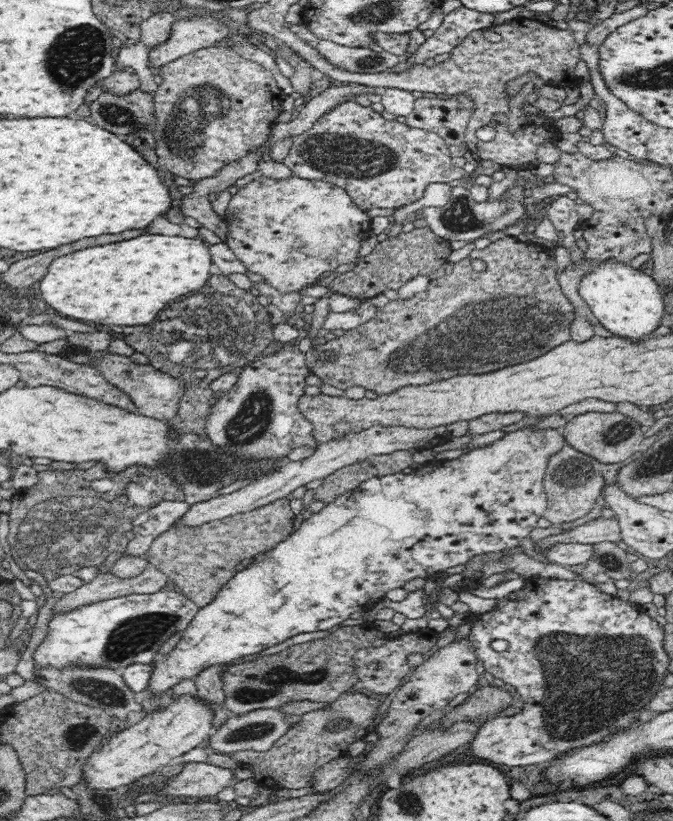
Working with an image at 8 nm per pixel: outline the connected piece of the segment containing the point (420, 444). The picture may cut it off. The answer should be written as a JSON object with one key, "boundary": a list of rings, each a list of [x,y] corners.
{"boundary":[[[374,426],[374,428],[368,428],[360,434],[346,435],[338,440],[319,443],[312,456],[304,460],[298,462],[285,461],[272,474],[263,475],[248,484],[248,486],[232,492],[232,494],[219,495],[210,498],[210,500],[190,505],[188,512],[182,514],[182,518],[176,520],[174,527],[178,527],[178,529],[180,527],[190,527],[192,529],[238,513],[245,513],[276,500],[286,499],[296,489],[304,487],[308,483],[318,480],[318,478],[323,479],[345,466],[359,463],[372,456],[372,454],[390,454],[390,452],[396,452],[396,450],[410,450],[410,448],[432,449],[450,437],[451,435],[445,426],[430,429],[406,428],[404,426],[392,426],[390,428]]]}

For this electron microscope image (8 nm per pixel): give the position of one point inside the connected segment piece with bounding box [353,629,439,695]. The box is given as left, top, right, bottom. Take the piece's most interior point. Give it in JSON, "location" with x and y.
{"location":[380,670]}

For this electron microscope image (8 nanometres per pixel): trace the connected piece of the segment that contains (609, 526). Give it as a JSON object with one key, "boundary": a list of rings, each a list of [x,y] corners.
{"boundary":[[[603,516],[584,525],[574,527],[560,534],[554,534],[534,542],[533,550],[545,556],[545,552],[557,544],[580,543],[595,545],[601,542],[620,541],[620,527],[617,519],[604,519]]]}

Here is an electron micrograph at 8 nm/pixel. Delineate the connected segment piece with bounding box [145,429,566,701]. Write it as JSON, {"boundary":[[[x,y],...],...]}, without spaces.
{"boundary":[[[531,429],[520,430],[506,433],[504,438],[482,448],[475,448],[467,454],[463,454],[460,458],[451,461],[437,461],[434,464],[422,466],[422,468],[412,471],[411,474],[403,474],[398,472],[381,477],[372,477],[366,482],[362,482],[356,490],[348,492],[340,498],[327,504],[320,512],[313,514],[308,520],[298,521],[297,529],[286,540],[278,543],[272,550],[260,553],[250,566],[242,568],[237,572],[233,579],[230,579],[223,589],[218,592],[216,598],[204,608],[201,608],[196,616],[190,621],[186,630],[181,632],[182,638],[178,644],[162,656],[161,660],[157,660],[152,664],[152,674],[148,680],[148,686],[145,690],[150,691],[154,697],[160,697],[161,701],[165,701],[162,696],[163,692],[173,689],[178,683],[186,679],[193,679],[198,676],[206,667],[216,665],[226,665],[233,660],[238,660],[249,654],[256,654],[280,644],[288,638],[292,638],[302,633],[312,633],[317,631],[327,631],[340,624],[345,624],[348,621],[348,616],[354,612],[368,612],[369,608],[384,598],[389,590],[394,588],[403,588],[403,585],[414,579],[427,579],[434,574],[446,571],[447,568],[458,566],[458,564],[467,564],[474,557],[485,555],[486,553],[497,553],[508,549],[518,547],[523,538],[528,537],[528,534],[537,527],[536,523],[543,516],[547,509],[547,499],[545,487],[543,486],[543,478],[548,464],[549,458],[556,454],[562,447],[565,446],[565,440],[561,436],[561,431],[556,429],[547,429],[543,431],[534,431]]]}

